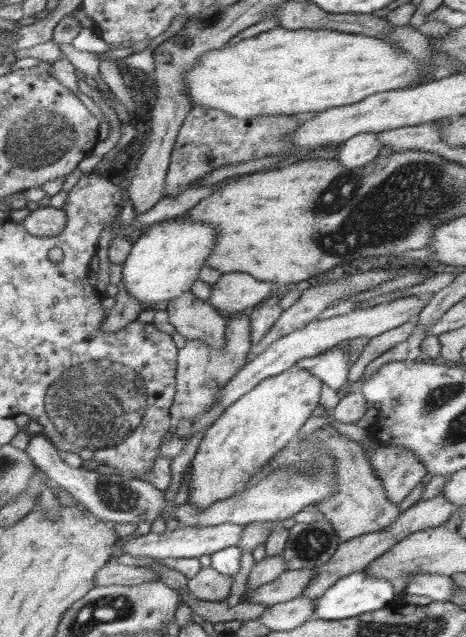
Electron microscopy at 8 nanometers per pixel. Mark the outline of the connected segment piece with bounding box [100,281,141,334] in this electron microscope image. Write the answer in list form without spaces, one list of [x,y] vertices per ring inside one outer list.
[[[124,281],[117,284],[116,296],[114,297],[116,304],[103,318],[103,323],[100,327],[102,334],[114,334],[126,328],[127,324],[136,321],[138,314],[141,311],[139,302],[129,295],[126,290]]]

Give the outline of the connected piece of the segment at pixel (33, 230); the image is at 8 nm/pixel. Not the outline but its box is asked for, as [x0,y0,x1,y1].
[22,206,66,236]

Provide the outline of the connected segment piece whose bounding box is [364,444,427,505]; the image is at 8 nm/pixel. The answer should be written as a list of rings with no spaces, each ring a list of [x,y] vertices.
[[[382,444],[380,447],[364,449],[371,450],[370,457],[374,466],[372,468],[379,472],[387,499],[390,499],[392,504],[399,505],[427,474],[424,463],[407,448],[396,448]]]

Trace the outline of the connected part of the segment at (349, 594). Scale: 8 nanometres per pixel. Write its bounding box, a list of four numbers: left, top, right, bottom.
[313,572,396,620]

